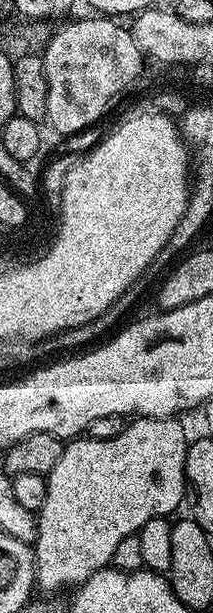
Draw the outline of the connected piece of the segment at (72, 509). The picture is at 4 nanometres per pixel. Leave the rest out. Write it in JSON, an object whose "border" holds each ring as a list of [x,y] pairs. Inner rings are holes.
{"border":[[[141,417],[129,420],[124,426],[124,430],[118,435],[114,435],[114,439],[106,439],[105,441],[97,441],[95,439],[72,439],[65,444],[62,451],[62,459],[58,459],[58,464],[54,466],[54,471],[46,474],[48,486],[46,487],[46,503],[42,503],[40,512],[36,518],[36,539],[34,542],[34,552],[36,554],[36,584],[35,588],[40,589],[41,594],[54,595],[60,587],[79,587],[84,584],[86,579],[90,579],[90,575],[94,575],[100,569],[109,568],[112,564],[112,556],[118,543],[122,543],[122,539],[134,537],[140,532],[142,527],[146,527],[146,523],[150,523],[150,519],[158,519],[159,517],[171,518],[172,512],[179,505],[183,506],[186,501],[186,490],[184,488],[184,472],[186,471],[186,451],[190,444],[190,437],[184,434],[184,429],[179,425],[176,417]]]}

